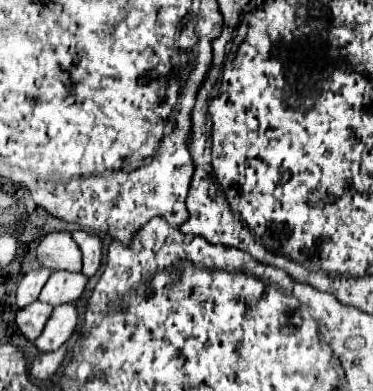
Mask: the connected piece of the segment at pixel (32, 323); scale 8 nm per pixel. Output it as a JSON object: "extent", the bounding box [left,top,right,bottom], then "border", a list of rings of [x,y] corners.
{"extent":[16,300,52,342],"border":[[[36,300],[30,306],[16,312],[16,328],[26,340],[34,342],[42,334],[42,328],[50,318],[50,314],[52,314],[52,306],[44,306],[42,302]]]}

